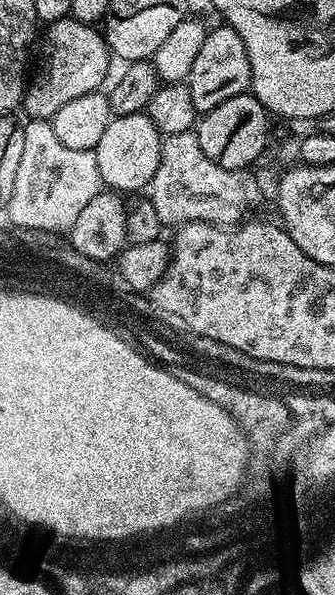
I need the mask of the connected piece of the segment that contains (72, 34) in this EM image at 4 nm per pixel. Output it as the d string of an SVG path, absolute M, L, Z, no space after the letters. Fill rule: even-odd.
M71 16L61 18L55 22L49 23L45 27L46 30L46 63L42 66L42 71L38 75L29 79L26 95L22 97L21 109L30 113L29 117L34 120L50 120L53 119L56 112L60 112L60 108L64 108L64 104L68 104L68 100L76 100L76 96L84 96L85 94L93 94L99 89L98 86L106 78L106 73L110 70L110 62L112 63L112 55L110 47L106 45L106 39L101 33L98 34L93 25L78 21L77 18Z

